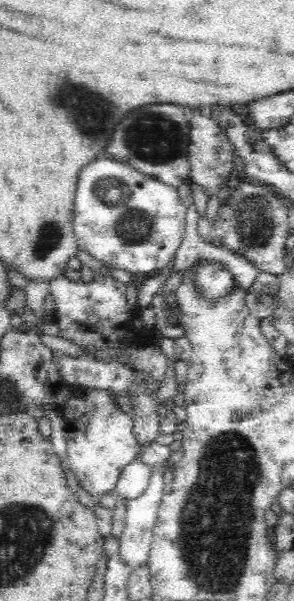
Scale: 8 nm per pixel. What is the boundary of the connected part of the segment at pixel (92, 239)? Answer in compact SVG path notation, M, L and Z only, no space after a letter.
M100 157L78 172L73 196L72 226L78 249L137 278L172 264L183 241L187 211L177 187L154 184L136 168Z

